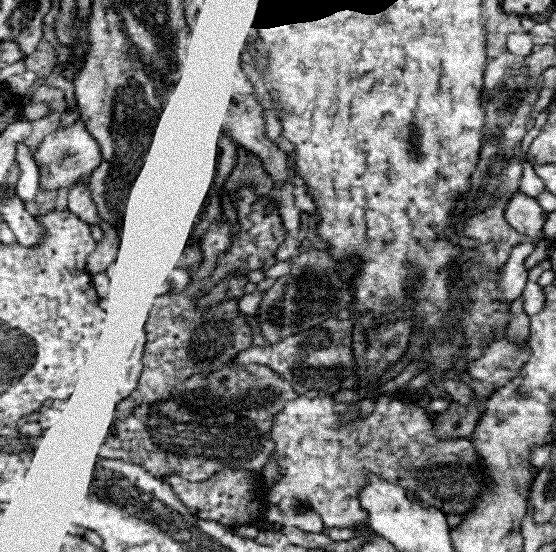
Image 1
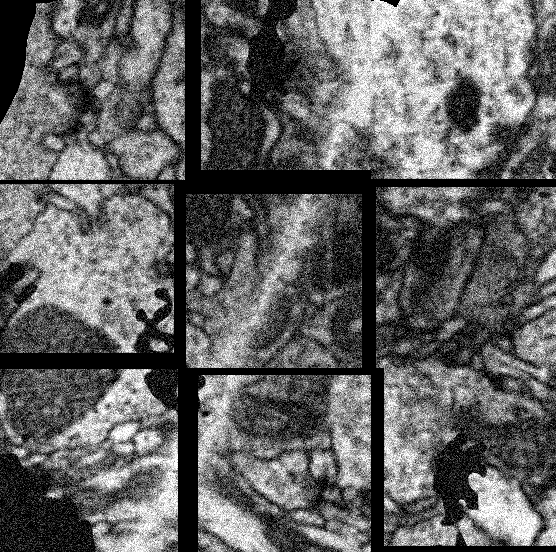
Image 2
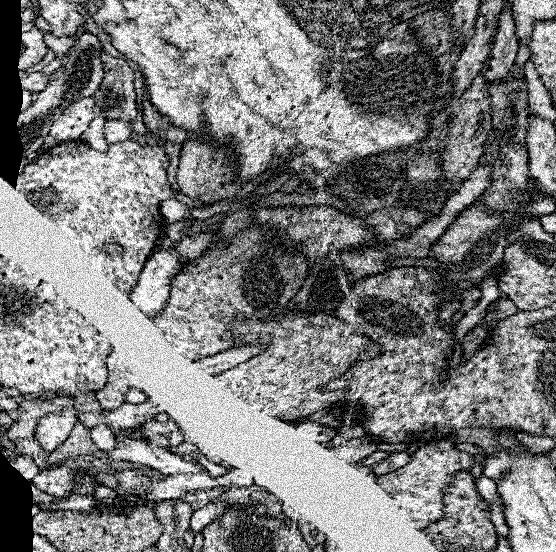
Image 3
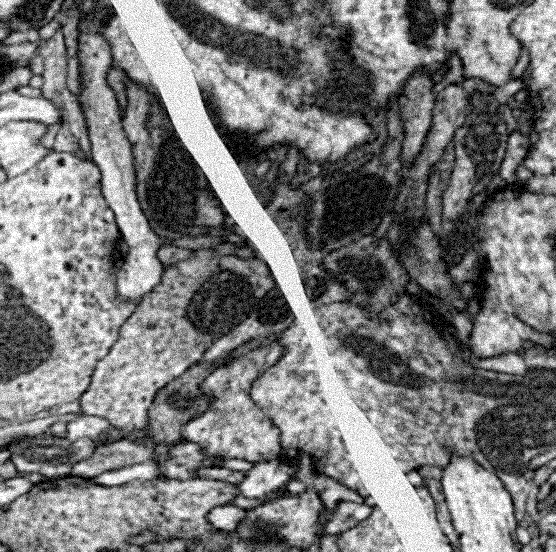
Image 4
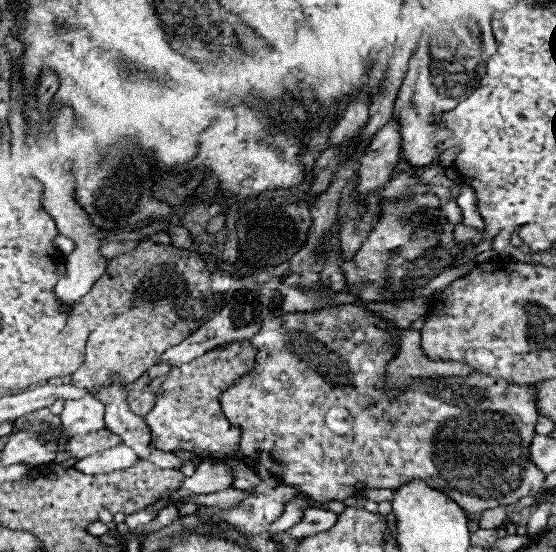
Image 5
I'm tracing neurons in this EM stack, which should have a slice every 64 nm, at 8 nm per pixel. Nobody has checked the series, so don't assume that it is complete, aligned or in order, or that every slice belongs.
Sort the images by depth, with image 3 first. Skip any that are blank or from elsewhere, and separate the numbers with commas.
3, 5, 4, 2, 1

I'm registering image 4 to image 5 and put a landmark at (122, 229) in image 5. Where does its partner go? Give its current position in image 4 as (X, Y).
(179, 240)

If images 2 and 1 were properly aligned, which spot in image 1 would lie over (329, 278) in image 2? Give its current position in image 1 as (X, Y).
(289, 309)

